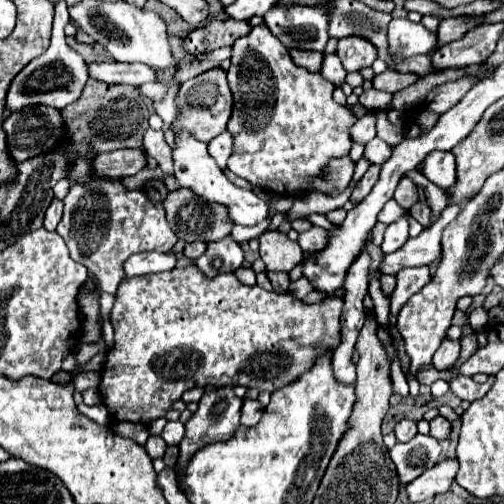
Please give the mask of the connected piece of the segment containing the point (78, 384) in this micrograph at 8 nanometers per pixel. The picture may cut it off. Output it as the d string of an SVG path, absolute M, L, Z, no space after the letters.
M83 372L75 378L75 389L83 392L89 388L98 388L100 375L96 372Z

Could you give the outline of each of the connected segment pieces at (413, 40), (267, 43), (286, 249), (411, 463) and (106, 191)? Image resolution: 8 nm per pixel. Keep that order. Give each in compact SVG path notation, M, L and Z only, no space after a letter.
M393 19L389 23L389 47L397 59L405 59L413 55L431 55L437 51L437 35L427 31L421 23L411 23L409 19Z
M267 25L255 27L255 31L235 43L227 81L233 93L233 115L227 125L229 133L233 135L233 153L227 161L227 169L231 169L235 175L243 177L251 185L259 185L267 193L285 197L301 195L301 191L303 195L313 193L311 181L317 175L325 175L323 171L327 171L329 161L349 155L349 129L357 119L347 107L333 101L335 85L323 79L319 73L297 67L291 61L287 47L283 47L279 39L275 39L275 35L267 31Z
M271 231L261 235L261 259L267 265L267 271L285 271L289 273L295 265L303 261L301 247L291 241L285 233Z
M417 433L407 443L397 443L389 451L391 461L397 467L399 481L403 485L411 483L423 471L427 471L429 467L433 467L439 461L439 453L441 453L439 443L431 435L427 437L427 435L421 435L421 433Z
M119 179L75 183L63 203L65 213L57 225L57 233L65 239L71 259L91 271L99 281L101 291L117 291L117 285L125 279L123 263L129 255L139 251L169 253L177 243L177 237L167 223L163 203L153 203L145 189L129 191Z

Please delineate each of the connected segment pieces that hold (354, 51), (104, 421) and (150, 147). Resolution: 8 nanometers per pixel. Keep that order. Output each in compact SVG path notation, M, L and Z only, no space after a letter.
M345 37L337 43L337 55L345 67L345 71L359 71L363 67L371 67L371 63L377 59L375 47L367 43L365 39L357 37Z
M81 403L77 406L79 412L100 425L108 425L111 419L109 412L103 403L94 406L87 406Z
M147 129L145 131L145 137L143 137L143 147L159 163L159 167L163 171L173 173L173 167L171 167L171 147L165 143L163 131Z

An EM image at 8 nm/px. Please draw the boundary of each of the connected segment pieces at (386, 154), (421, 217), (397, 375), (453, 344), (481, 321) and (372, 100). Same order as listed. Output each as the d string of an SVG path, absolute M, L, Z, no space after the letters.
M375 137L375 139L371 139L371 143L365 145L363 159L369 163L385 163L391 157L391 151L393 151L391 145L387 145L379 137Z
M415 203L415 205L409 209L409 213L411 213L423 227L427 227L429 221L431 221L431 209L427 207L427 203Z
M395 353L393 365L391 365L391 371L393 371L393 391L399 393L399 395L409 395L407 379L405 379L405 375L401 373L401 365L399 365L399 357L397 357L397 353Z
M445 339L443 343L441 343L441 347L435 351L435 355L433 355L433 365L435 365L435 369L451 369L455 363L457 363L457 359L459 359L459 351L461 351L461 343L459 341L449 341L449 339Z
M475 309L469 317L469 323L471 323L471 329L473 331L479 331L487 325L487 311L485 309Z
M369 89L363 91L359 97L359 103L365 105L367 109L383 109L383 111L391 111L391 99L393 95L387 91L379 91L379 89Z

